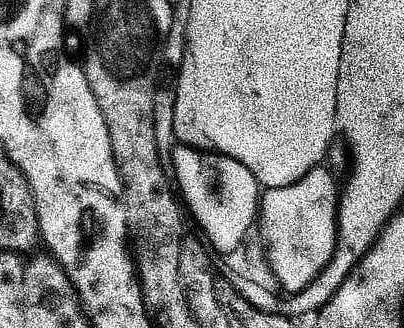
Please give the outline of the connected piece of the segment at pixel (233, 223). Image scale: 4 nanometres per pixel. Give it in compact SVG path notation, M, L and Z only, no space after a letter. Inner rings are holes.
M190 146L176 148L172 154L172 172L187 211L190 210L203 232L201 235L209 242L214 252L222 250L226 256L238 256L236 260L240 262L240 254L232 252L240 244L244 236L242 232L246 232L248 226L256 226L259 217L262 189L256 176L229 156L203 152Z

